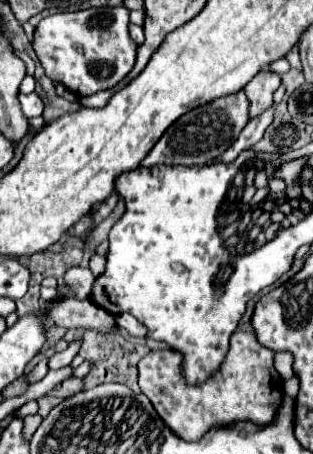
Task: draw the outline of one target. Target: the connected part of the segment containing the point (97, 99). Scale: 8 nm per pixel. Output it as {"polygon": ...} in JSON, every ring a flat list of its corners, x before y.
{"polygon":[[111,87,111,89,99,91,99,93,89,95,89,97,81,97,81,105,83,105,83,107,95,107,95,109,97,109,97,107,103,107,113,93,115,93,115,89]]}

